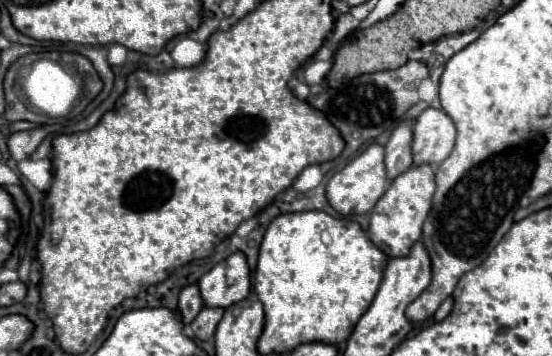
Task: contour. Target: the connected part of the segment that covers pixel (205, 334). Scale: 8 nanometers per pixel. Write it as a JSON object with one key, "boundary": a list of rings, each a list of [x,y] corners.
{"boundary":[[[202,308],[200,314],[194,318],[194,322],[190,324],[194,330],[194,336],[198,340],[212,340],[222,314],[224,314],[222,308]]]}

